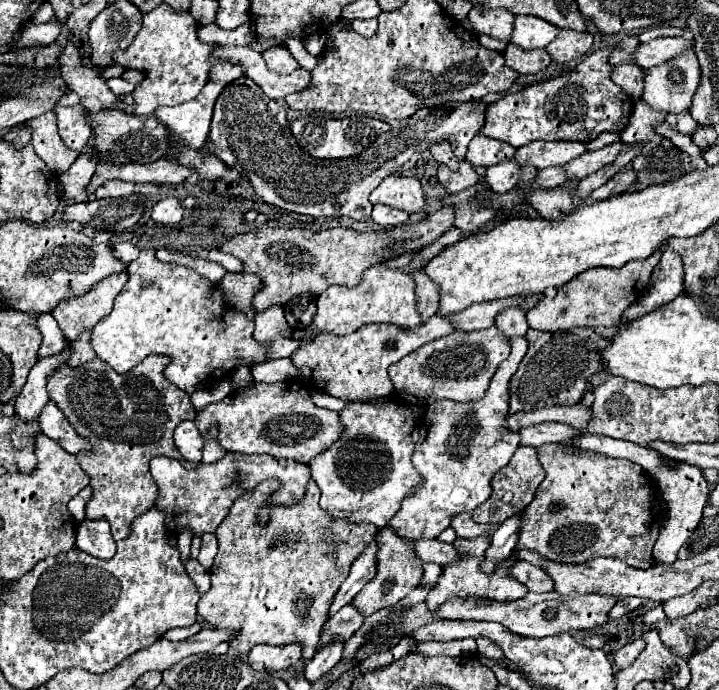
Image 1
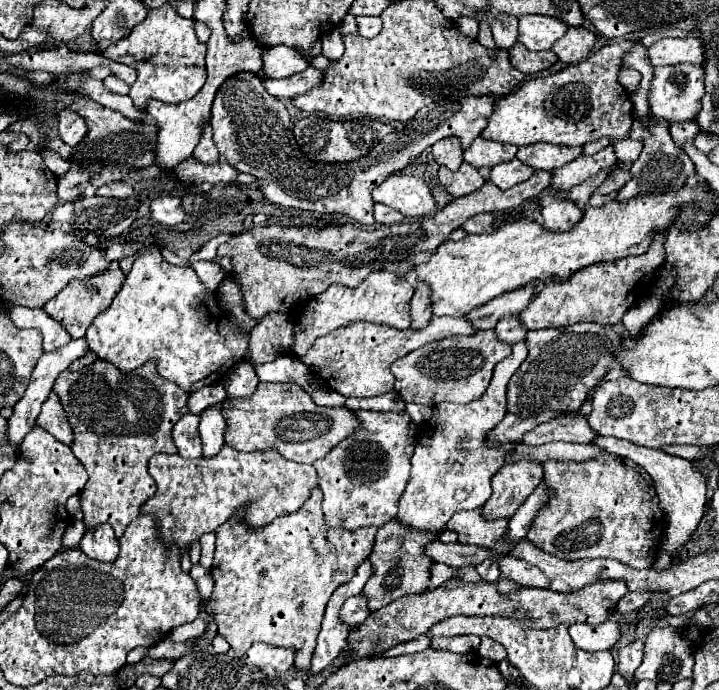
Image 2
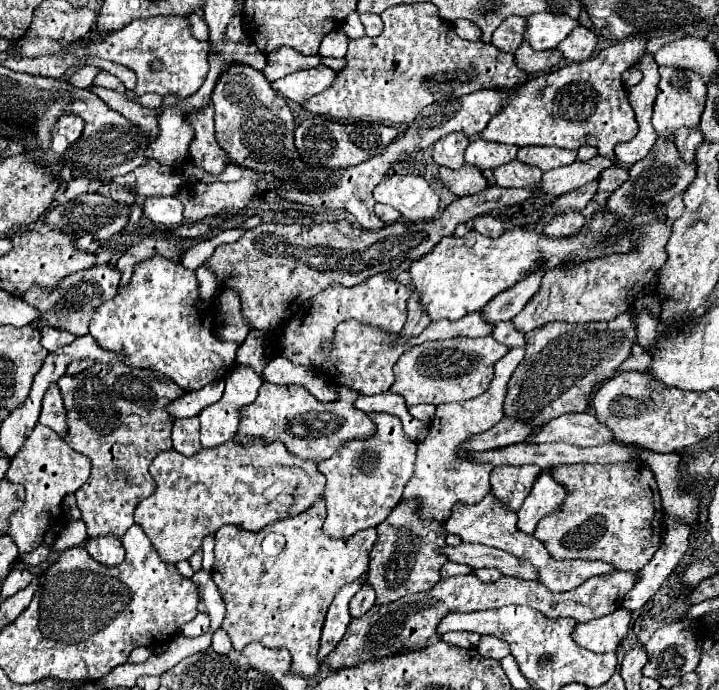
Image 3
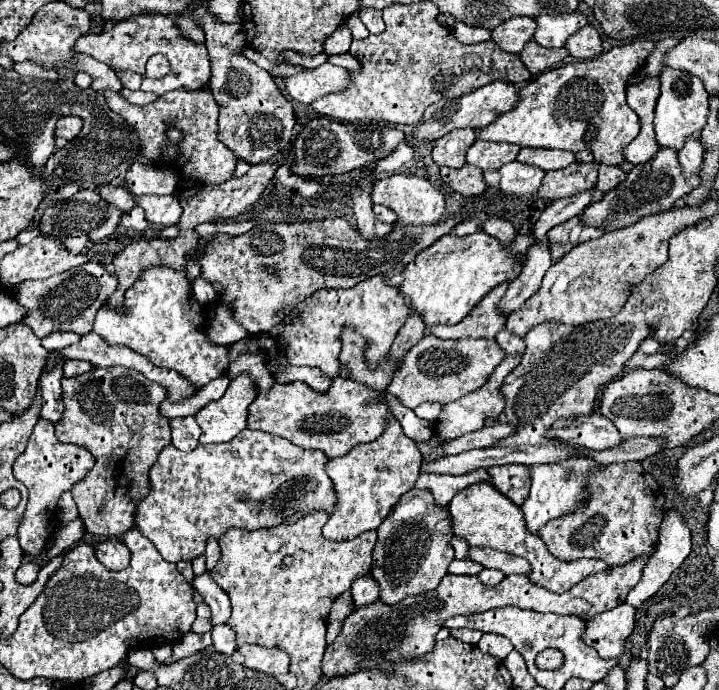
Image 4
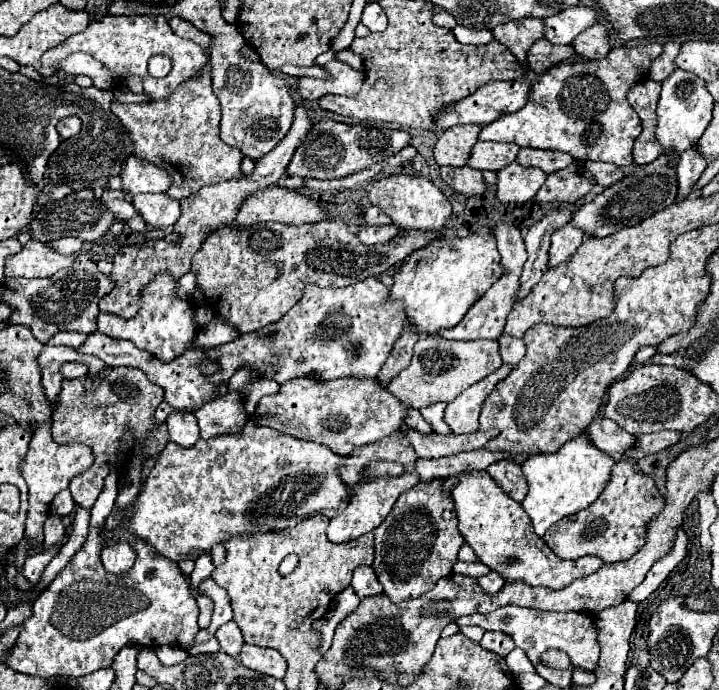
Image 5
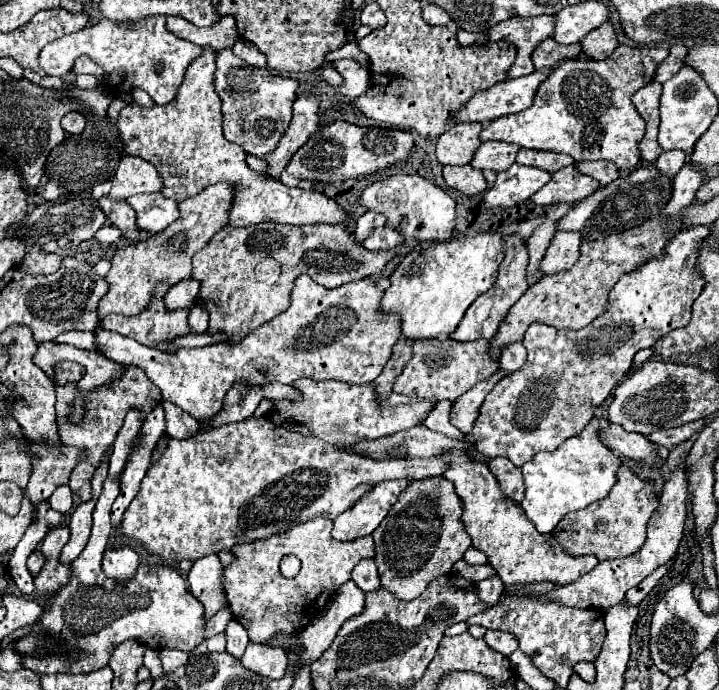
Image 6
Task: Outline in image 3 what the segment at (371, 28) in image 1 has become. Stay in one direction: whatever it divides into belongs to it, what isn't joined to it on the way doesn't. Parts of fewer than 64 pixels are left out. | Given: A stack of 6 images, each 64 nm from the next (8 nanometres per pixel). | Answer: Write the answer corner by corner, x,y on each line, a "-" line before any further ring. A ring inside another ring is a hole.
360,14
360,22
364,24
366,36
378,36
382,32
382,20
376,14

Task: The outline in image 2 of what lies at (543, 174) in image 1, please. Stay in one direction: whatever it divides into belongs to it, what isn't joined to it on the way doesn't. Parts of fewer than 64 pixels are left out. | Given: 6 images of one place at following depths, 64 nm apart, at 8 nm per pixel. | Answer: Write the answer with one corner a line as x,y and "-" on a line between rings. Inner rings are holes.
540,170
530,176
524,184
514,188
500,190
490,182
484,182
476,192
456,198
440,212
414,222
402,222
394,226
380,226
378,230
362,230
352,224
334,224
324,228
300,226
254,226
238,236
232,236
218,248
218,258
230,256
234,270
226,274
228,278
242,284
246,312
260,320
268,312
290,314
302,302
310,300
316,294
322,294
330,284
344,284
356,288
370,272
382,270
386,262
400,262
410,256
416,256
424,250
434,250
448,240
450,232
460,228
464,220
480,212
498,212
516,208
522,202
542,194
552,184
552,172

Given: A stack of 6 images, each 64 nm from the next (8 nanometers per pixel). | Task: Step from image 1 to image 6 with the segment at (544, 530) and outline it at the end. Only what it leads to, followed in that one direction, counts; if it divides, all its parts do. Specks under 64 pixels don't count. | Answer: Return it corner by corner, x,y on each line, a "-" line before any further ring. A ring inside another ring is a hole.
622,466
612,492
604,500
590,504
580,512
570,512
560,520
558,528
552,530
556,542
570,554
570,556
586,556
592,554
600,560
616,560
626,558
638,552
646,540
646,524
654,510
658,508
658,494
654,492
650,482
640,480
630,468

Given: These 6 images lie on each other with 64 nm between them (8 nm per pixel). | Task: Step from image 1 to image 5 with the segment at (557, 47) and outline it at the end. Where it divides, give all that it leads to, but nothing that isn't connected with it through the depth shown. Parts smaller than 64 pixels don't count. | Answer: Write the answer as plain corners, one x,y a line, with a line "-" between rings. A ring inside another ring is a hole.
594,24
592,28
588,28
580,36
576,36
576,40
572,42
572,48
582,58
600,60
610,52
608,30
602,24

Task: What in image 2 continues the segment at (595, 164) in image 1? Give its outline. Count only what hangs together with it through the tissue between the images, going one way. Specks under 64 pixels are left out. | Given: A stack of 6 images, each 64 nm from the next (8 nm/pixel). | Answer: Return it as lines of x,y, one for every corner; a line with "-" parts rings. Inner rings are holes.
606,146
604,150
600,150
594,156
578,156
576,160
564,164
562,168
554,170
554,180
552,180
552,188
556,192
566,192
572,186
584,182
586,178
590,178
592,174
600,172
602,168
610,168
612,164
616,164
616,154
614,154
614,146

